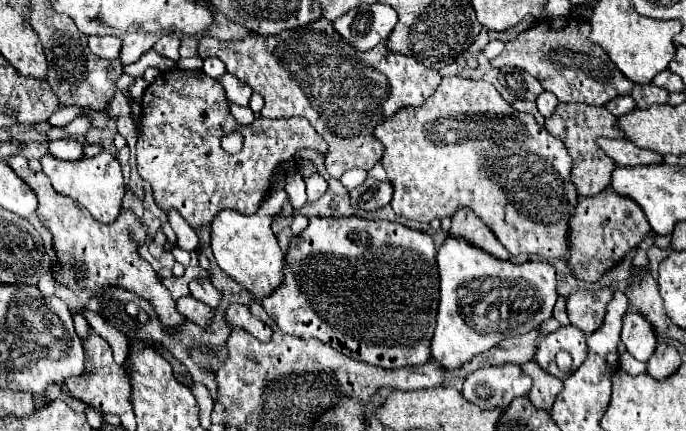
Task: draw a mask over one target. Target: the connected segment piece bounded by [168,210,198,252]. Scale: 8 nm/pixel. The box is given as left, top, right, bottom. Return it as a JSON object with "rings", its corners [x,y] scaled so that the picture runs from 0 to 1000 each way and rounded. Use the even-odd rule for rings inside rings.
{"rings":[[[248,487],[245,492],[245,515],[248,515],[251,534],[259,548],[259,571],[268,575],[268,580],[274,580],[274,585],[283,585],[286,571],[289,571],[289,548],[280,534],[280,524],[259,497],[259,487]]]}

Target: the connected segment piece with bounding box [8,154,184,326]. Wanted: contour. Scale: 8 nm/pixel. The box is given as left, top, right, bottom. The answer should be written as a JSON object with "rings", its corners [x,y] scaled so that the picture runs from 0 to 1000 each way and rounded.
{"rings":[[[29,357],[15,362],[12,381],[35,422],[41,422],[50,436],[50,450],[55,455],[52,497],[58,501],[61,520],[76,538],[79,580],[85,585],[90,613],[90,622],[79,626],[79,645],[85,659],[93,659],[102,673],[143,673],[143,677],[157,664],[175,664],[219,696],[236,752],[257,756],[268,747],[268,733],[259,729],[254,715],[254,696],[248,677],[236,664],[222,617],[204,599],[201,578],[213,561],[216,529],[192,487],[178,487],[169,515],[163,520],[146,520],[108,464],[85,450],[61,399],[55,404],[47,399],[35,362]]]}

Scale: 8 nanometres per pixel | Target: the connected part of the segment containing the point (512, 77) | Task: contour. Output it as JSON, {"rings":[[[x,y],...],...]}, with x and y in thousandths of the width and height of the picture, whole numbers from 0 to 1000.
{"rings":[[[732,158],[726,186],[746,223],[761,232],[781,232],[781,223],[793,213],[787,190],[758,158]]]}

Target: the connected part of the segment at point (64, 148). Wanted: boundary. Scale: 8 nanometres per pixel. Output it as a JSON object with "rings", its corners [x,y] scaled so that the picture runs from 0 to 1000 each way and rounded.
{"rings":[[[90,320],[90,325],[76,325],[70,353],[87,371],[117,371],[122,362],[122,339],[108,320]]]}

